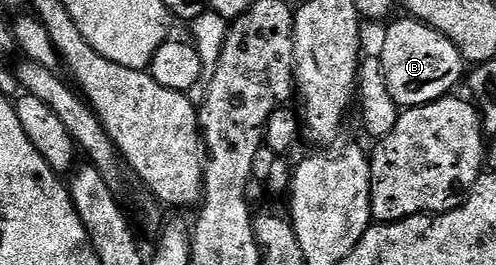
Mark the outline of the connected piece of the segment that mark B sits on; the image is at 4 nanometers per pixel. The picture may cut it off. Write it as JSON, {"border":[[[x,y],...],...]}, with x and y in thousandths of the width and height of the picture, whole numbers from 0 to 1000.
{"border":[[[831,64],[815,68],[778,109],[764,204],[788,366],[800,385],[802,408],[823,411],[899,370],[927,298],[931,309],[942,242],[921,174],[899,132]]]}

